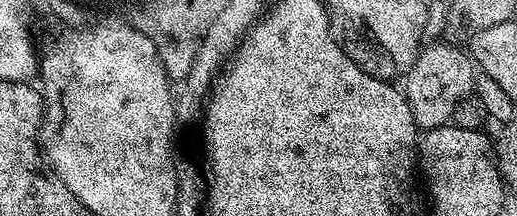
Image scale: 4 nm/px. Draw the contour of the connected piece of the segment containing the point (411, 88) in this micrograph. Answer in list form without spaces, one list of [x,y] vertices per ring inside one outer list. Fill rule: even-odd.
[[[445,41],[438,45],[426,44],[403,78],[403,92],[415,115],[418,130],[428,131],[450,124],[455,107],[459,107],[462,99],[474,92],[478,76],[474,58],[464,48],[461,50],[459,46],[448,45]]]

